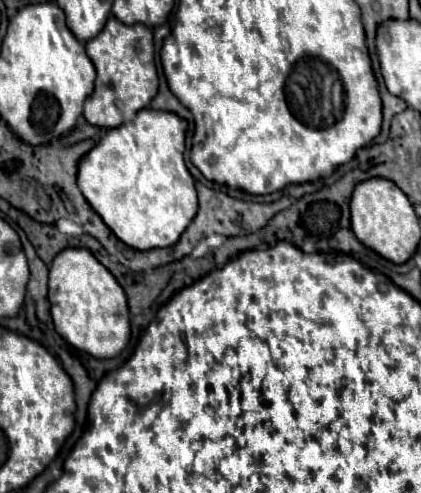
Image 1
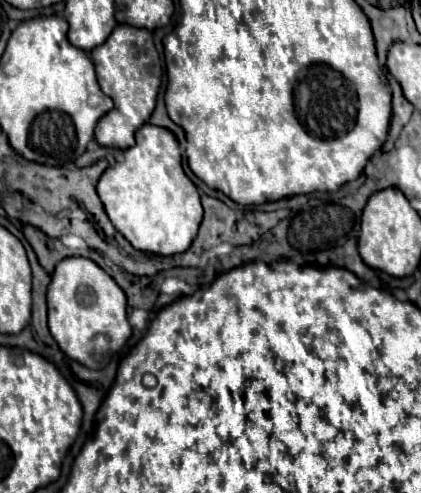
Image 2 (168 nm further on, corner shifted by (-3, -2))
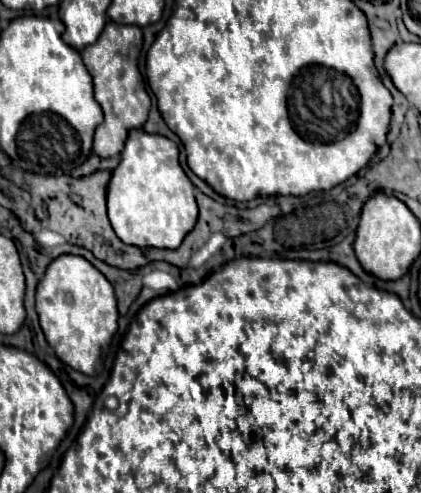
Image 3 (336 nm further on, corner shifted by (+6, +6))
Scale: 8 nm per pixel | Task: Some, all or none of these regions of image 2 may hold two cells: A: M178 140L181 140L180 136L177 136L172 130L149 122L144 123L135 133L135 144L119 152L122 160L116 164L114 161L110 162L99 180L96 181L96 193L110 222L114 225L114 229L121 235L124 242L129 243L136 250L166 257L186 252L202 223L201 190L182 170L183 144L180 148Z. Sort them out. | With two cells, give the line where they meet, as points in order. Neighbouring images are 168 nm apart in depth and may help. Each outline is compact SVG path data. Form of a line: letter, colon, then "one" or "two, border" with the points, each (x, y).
A: one

